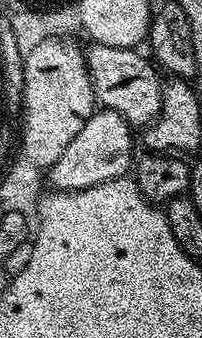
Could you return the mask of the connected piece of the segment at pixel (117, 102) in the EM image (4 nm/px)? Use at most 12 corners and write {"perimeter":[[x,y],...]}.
{"perimeter":[[93,43],[95,100],[132,127],[162,109],[162,81],[138,49]]}

